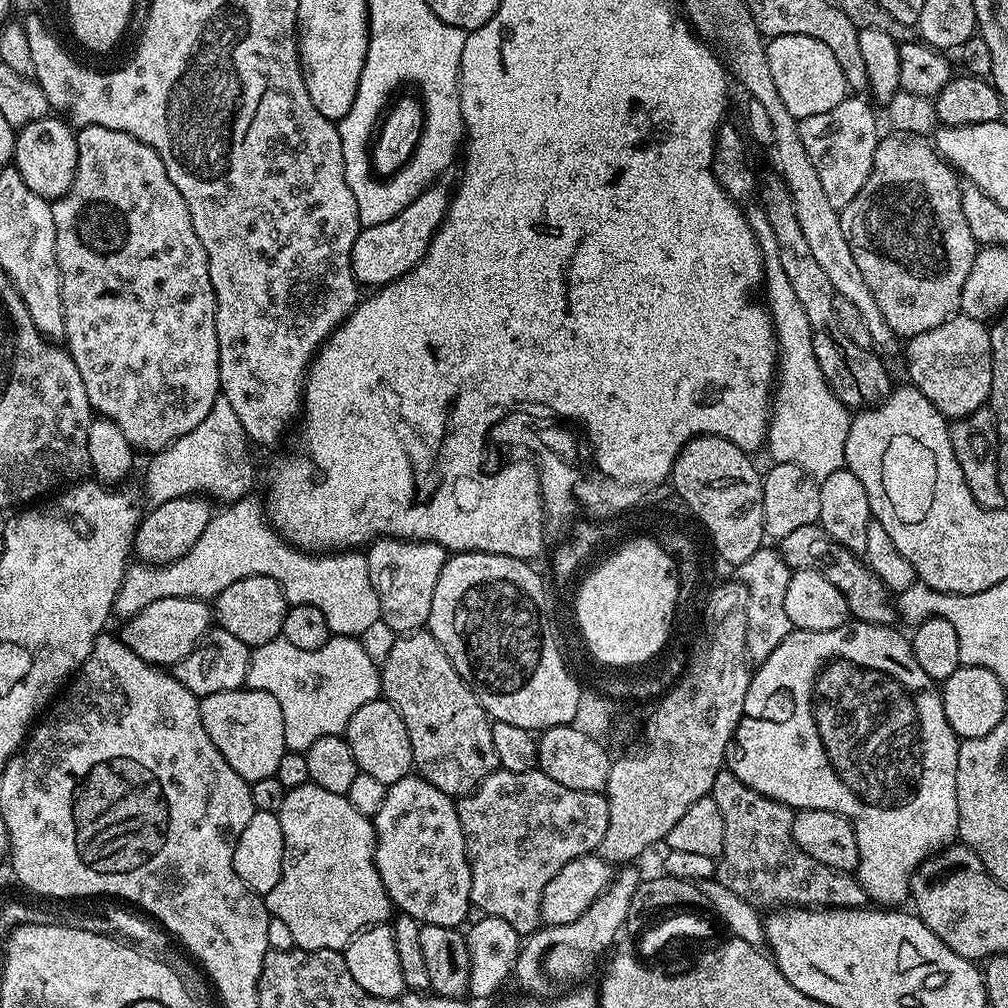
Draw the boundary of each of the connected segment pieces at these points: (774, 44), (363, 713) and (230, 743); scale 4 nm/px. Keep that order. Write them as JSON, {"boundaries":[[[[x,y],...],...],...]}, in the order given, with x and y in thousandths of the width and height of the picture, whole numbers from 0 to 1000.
{"boundaries":[[[[800,34],[768,36],[761,41],[760,47],[768,85],[780,109],[784,109],[791,119],[819,113],[819,109],[827,109],[827,105],[842,94],[843,88],[835,73],[835,65],[831,65],[831,58],[827,58],[827,53],[816,42],[812,42],[812,38],[800,38]]],[[[378,692],[371,696],[363,696],[359,704],[347,712],[343,733],[351,748],[351,756],[358,767],[361,766],[377,780],[395,776],[395,772],[406,769],[410,765],[409,745],[407,744],[407,728],[403,728],[403,716],[391,704],[391,700]]],[[[245,682],[208,688],[199,693],[198,711],[204,728],[208,728],[208,736],[216,740],[216,748],[220,748],[242,774],[249,776],[273,770],[284,744],[284,728],[280,700],[276,700],[272,688],[252,687]]]]}

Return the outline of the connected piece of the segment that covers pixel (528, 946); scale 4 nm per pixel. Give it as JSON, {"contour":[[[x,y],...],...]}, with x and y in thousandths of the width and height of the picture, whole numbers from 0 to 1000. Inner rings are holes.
{"contour":[[[619,859],[608,868],[607,876],[577,907],[577,911],[569,911],[569,915],[562,915],[562,919],[537,919],[523,930],[516,938],[516,947],[512,949],[512,959],[510,961],[510,972],[516,975],[517,985],[528,990],[551,990],[574,977],[587,964],[587,959],[591,956],[591,951],[606,938],[611,933],[614,925],[620,924],[619,916],[625,907],[625,891],[629,891],[629,883],[633,883],[637,866],[631,859]]]}

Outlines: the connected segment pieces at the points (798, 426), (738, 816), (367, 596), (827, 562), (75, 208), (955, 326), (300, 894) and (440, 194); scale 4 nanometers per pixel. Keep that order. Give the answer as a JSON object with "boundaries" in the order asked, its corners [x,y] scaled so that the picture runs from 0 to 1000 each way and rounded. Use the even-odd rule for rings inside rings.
{"boundaries":[[[[757,205],[741,207],[742,223],[748,232],[748,236],[754,245],[754,251],[758,253],[758,276],[756,279],[756,290],[762,293],[760,305],[762,313],[766,315],[766,324],[770,326],[770,339],[772,342],[772,376],[768,381],[768,402],[764,407],[764,422],[762,424],[762,435],[760,438],[760,448],[766,451],[766,460],[787,460],[800,470],[804,470],[812,478],[827,470],[831,465],[838,463],[839,454],[839,431],[843,431],[845,413],[843,406],[836,401],[823,387],[815,367],[812,363],[812,355],[808,355],[808,339],[804,335],[804,319],[796,303],[788,293],[788,288],[780,276],[780,268],[776,268],[776,256],[772,248],[772,236],[768,236],[768,228],[762,219],[762,213],[758,211]]],[[[716,764],[708,772],[704,787],[716,807],[719,831],[712,851],[712,872],[720,883],[732,887],[751,903],[770,903],[775,899],[800,901],[855,901],[862,896],[853,874],[843,865],[815,859],[800,847],[786,830],[787,803],[782,799],[744,784],[727,766]]],[[[243,494],[227,500],[221,505],[223,508],[215,507],[204,522],[204,526],[200,526],[200,534],[196,534],[196,538],[192,538],[192,542],[188,542],[188,546],[181,554],[170,556],[167,560],[128,559],[127,566],[123,568],[121,579],[117,581],[117,589],[112,595],[111,611],[126,613],[137,609],[140,603],[149,601],[149,597],[157,597],[157,593],[193,591],[196,595],[206,597],[237,574],[248,570],[264,570],[276,577],[287,600],[307,599],[319,605],[328,630],[354,632],[359,645],[367,649],[370,658],[380,661],[384,650],[387,649],[387,641],[391,641],[394,628],[389,627],[387,621],[383,621],[383,617],[377,613],[375,589],[367,577],[364,551],[357,546],[333,546],[328,550],[307,550],[305,547],[292,544],[266,519],[259,497],[257,500],[256,497],[250,495]]],[[[813,519],[804,522],[795,522],[793,526],[787,526],[780,530],[772,538],[772,547],[776,555],[787,565],[812,565],[819,573],[819,577],[827,577],[831,585],[841,598],[842,608],[848,614],[864,619],[888,620],[891,615],[891,608],[887,598],[886,588],[881,586],[880,581],[863,566],[861,561],[850,549],[845,548],[835,538],[823,534]]],[[[82,125],[75,131],[75,144],[77,145],[77,165],[75,166],[75,176],[69,185],[69,188],[65,188],[63,194],[59,194],[57,198],[51,199],[52,211],[54,212],[54,224],[56,225],[56,255],[58,256],[58,268],[60,269],[60,283],[62,284],[62,308],[63,309],[63,333],[65,340],[65,348],[71,353],[73,363],[77,363],[77,371],[81,371],[81,383],[85,383],[85,395],[89,399],[92,410],[96,414],[104,417],[112,417],[117,423],[117,427],[121,427],[121,431],[125,431],[125,438],[131,440],[132,445],[139,444],[146,450],[154,450],[161,447],[167,440],[173,439],[175,436],[180,435],[183,431],[188,431],[188,427],[192,427],[194,423],[209,409],[209,403],[215,393],[219,392],[218,388],[218,368],[216,367],[216,327],[214,326],[214,293],[212,292],[212,284],[208,280],[208,264],[204,256],[204,248],[200,244],[200,240],[196,240],[196,232],[192,232],[192,220],[188,216],[188,208],[185,204],[185,200],[181,196],[181,192],[177,192],[177,185],[173,185],[173,181],[169,181],[169,173],[165,173],[165,165],[161,161],[161,157],[149,145],[145,145],[145,141],[137,141],[137,137],[133,137],[129,133],[125,133],[121,129],[109,129],[105,125]]],[[[955,312],[943,313],[935,323],[919,327],[900,338],[897,357],[901,360],[904,384],[910,385],[938,415],[947,419],[975,406],[982,391],[981,322]]],[[[304,777],[295,782],[287,782],[284,792],[280,796],[280,804],[276,807],[279,819],[280,831],[282,832],[282,850],[280,851],[279,870],[276,871],[275,878],[264,888],[264,896],[267,906],[271,910],[284,915],[289,924],[289,930],[293,939],[303,940],[305,944],[314,944],[315,942],[338,943],[345,939],[349,934],[362,921],[367,921],[371,917],[379,917],[388,914],[391,909],[391,898],[389,892],[383,887],[383,879],[379,879],[379,871],[373,862],[373,819],[368,813],[365,813],[345,795],[344,789],[336,790],[327,784],[319,784],[319,780],[312,777]]],[[[433,181],[411,200],[407,200],[407,204],[403,204],[403,208],[399,208],[399,212],[387,216],[387,220],[375,220],[375,224],[367,224],[366,226],[358,225],[355,236],[351,236],[351,246],[347,252],[347,264],[354,283],[373,282],[369,284],[380,284],[391,280],[396,274],[404,272],[423,252],[431,232],[436,228],[437,221],[440,219],[440,214],[444,211],[445,197],[445,188],[440,188],[437,181]]]]}

